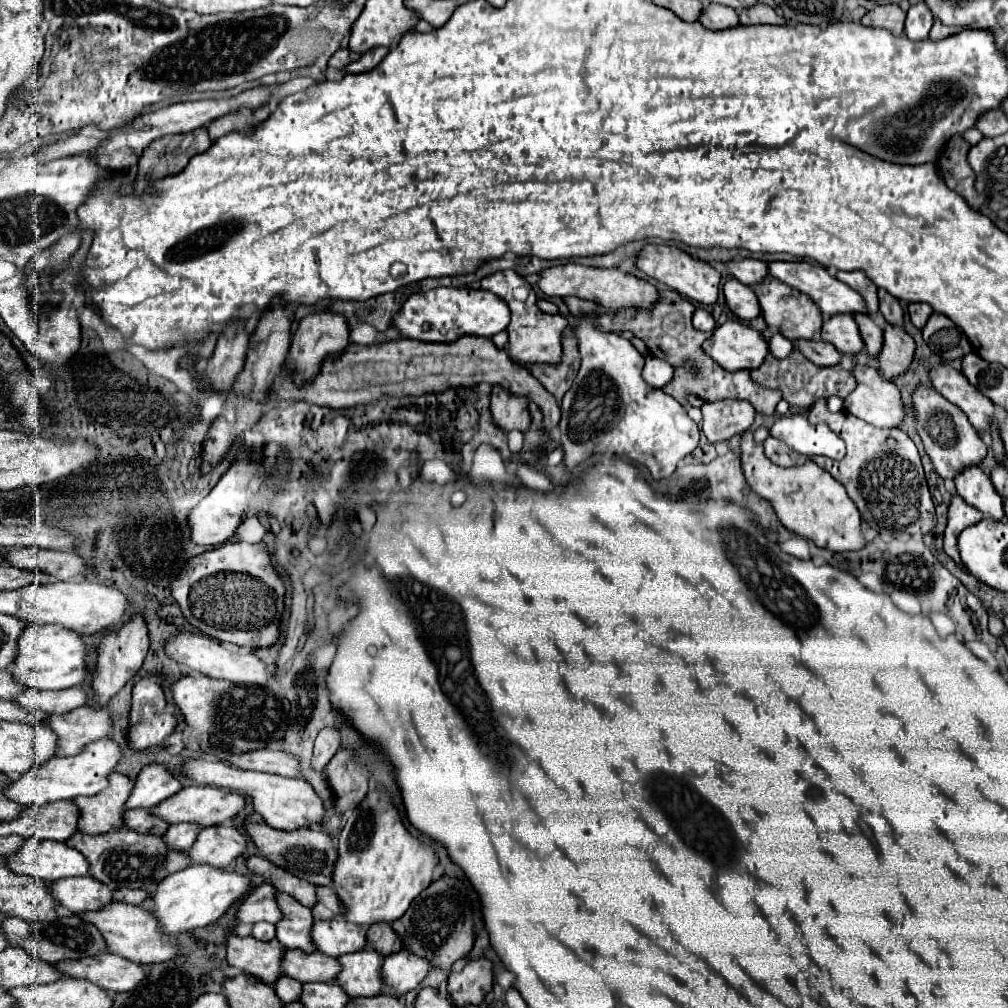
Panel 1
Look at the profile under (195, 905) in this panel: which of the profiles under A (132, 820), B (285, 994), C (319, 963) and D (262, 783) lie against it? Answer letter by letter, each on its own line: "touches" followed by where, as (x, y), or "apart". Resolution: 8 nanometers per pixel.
A: apart
B: apart
C: apart
D: apart

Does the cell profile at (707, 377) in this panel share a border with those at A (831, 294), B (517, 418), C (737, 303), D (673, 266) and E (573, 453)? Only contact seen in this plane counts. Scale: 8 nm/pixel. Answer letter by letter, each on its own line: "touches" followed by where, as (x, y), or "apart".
A: apart
B: apart
C: apart
D: touches (682, 296)
E: touches (596, 326)

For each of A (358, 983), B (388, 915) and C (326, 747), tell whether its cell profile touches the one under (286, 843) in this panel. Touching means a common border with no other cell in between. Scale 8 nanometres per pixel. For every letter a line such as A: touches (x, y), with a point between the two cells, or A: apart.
A: apart
B: touches (334, 863)
C: apart

